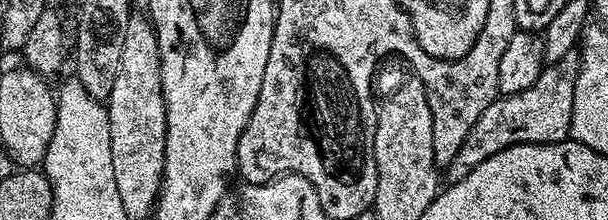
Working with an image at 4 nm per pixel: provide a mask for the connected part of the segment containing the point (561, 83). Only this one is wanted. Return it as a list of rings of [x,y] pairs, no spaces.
[[[576,49],[566,51],[562,59],[545,64],[542,75],[534,83],[534,87],[526,87],[526,91],[509,93],[497,97],[478,123],[470,127],[470,135],[462,139],[462,147],[458,155],[450,159],[446,166],[449,182],[466,179],[478,163],[486,163],[490,155],[498,155],[498,151],[506,151],[511,145],[553,145],[559,141],[569,140],[572,132],[572,112],[574,111],[574,83],[580,70],[580,55]]]

